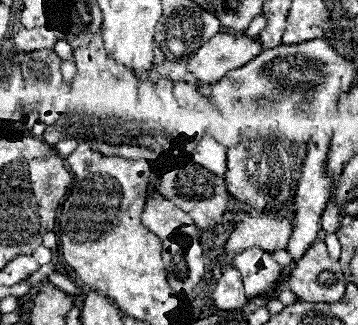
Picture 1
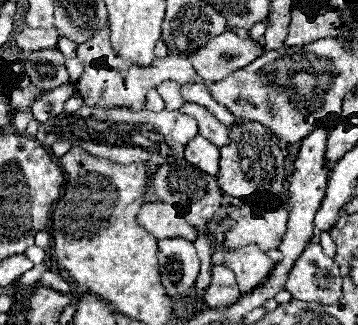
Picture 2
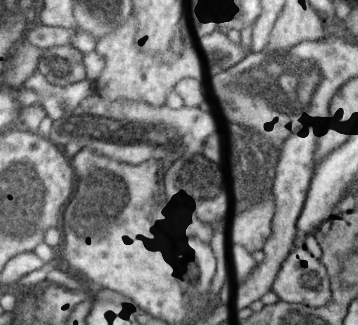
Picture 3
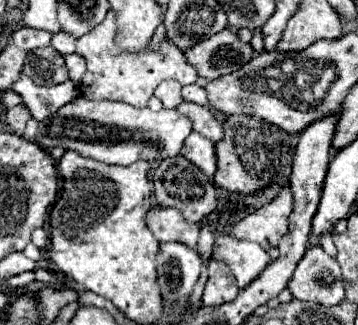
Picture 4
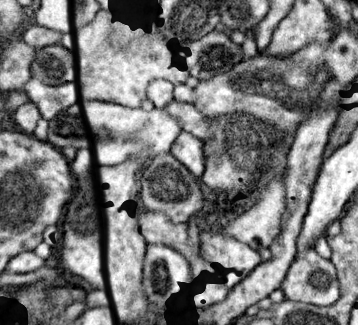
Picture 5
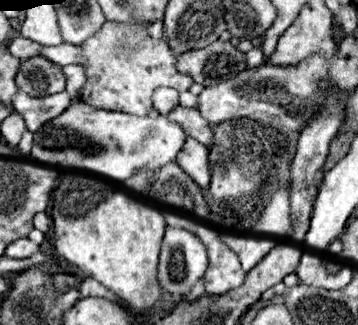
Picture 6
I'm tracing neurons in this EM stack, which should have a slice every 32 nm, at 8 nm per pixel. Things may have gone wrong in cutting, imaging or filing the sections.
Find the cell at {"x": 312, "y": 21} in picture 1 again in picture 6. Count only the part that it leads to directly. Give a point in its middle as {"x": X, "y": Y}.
{"x": 309, "y": 36}

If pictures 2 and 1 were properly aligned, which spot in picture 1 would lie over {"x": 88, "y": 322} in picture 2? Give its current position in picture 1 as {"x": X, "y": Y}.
{"x": 94, "y": 322}

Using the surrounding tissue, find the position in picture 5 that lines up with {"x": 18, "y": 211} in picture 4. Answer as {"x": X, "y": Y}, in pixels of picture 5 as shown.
{"x": 34, "y": 210}

